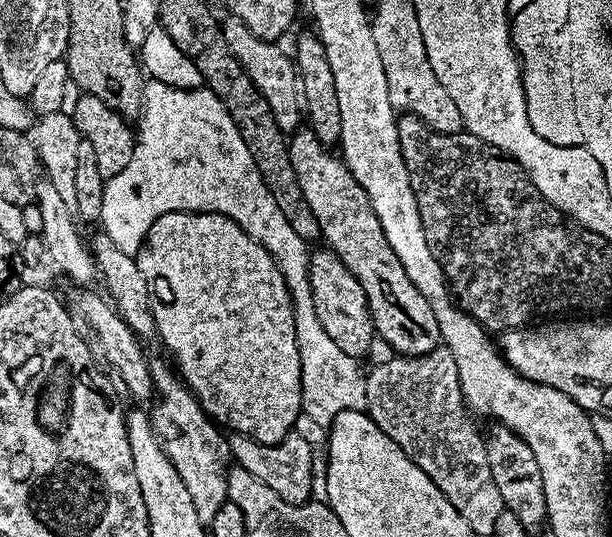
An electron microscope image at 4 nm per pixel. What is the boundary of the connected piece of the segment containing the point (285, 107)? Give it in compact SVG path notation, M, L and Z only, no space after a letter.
M228 19L222 24L224 42L228 42L228 50L236 54L236 62L244 66L248 78L260 90L264 102L268 102L268 110L272 110L272 118L276 118L276 126L287 134L298 131L304 120L304 101L300 91L298 69L291 57L281 52L277 43L257 37L242 20Z

